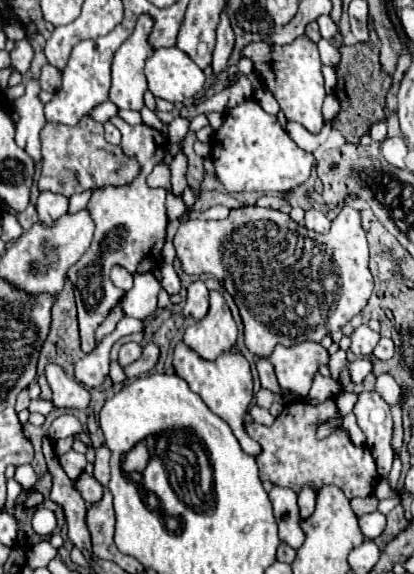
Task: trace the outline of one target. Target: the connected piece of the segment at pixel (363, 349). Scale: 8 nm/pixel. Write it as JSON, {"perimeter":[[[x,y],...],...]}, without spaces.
{"perimeter":[[[360,326],[352,332],[352,346],[350,350],[356,354],[356,356],[372,356],[374,352],[374,346],[378,344],[380,340],[380,334],[370,330],[368,326]]]}

